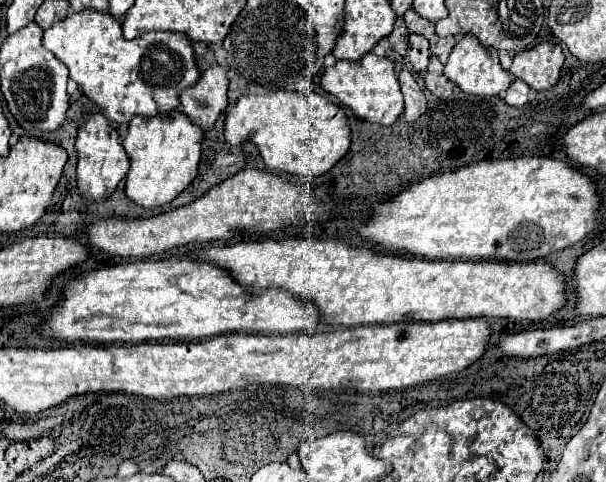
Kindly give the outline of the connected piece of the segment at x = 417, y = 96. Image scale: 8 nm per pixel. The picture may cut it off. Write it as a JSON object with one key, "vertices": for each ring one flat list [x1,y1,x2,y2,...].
{"vertices":[[407,70,399,72,399,84,401,84,401,90,403,90,403,98,405,98,403,116,405,116,407,122,413,122,425,112,425,94,419,88,419,84,415,82,413,74,407,72]]}

